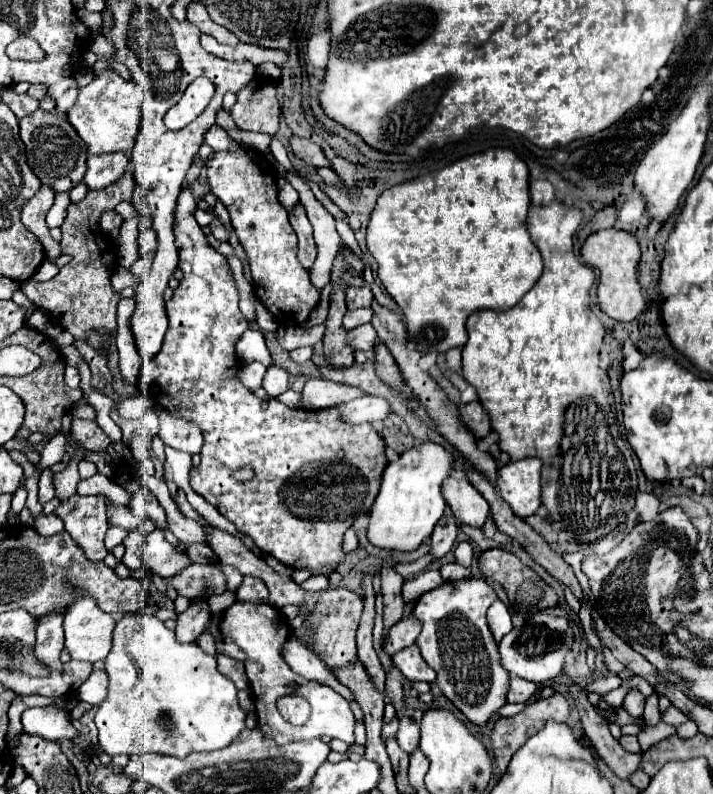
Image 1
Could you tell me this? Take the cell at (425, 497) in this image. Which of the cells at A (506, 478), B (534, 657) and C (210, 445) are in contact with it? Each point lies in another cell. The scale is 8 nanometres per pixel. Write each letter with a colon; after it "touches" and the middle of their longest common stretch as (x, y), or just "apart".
A: apart
B: apart
C: touches (379, 488)

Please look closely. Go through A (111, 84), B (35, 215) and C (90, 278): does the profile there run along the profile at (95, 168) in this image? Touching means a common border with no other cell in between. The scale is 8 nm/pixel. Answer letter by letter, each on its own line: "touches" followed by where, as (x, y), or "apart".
A: touches (109, 152)
B: apart
C: touches (111, 183)

